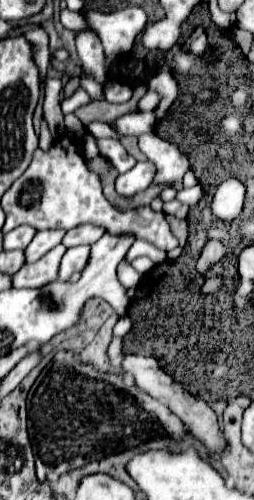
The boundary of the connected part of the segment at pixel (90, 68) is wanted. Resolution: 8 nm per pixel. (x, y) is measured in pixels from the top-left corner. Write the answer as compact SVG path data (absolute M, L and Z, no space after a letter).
M80 30L76 34L76 48L78 48L82 72L90 74L96 82L104 84L104 80L106 80L106 54L104 54L104 48L102 48L98 36L94 36L94 32L90 32L90 30Z

